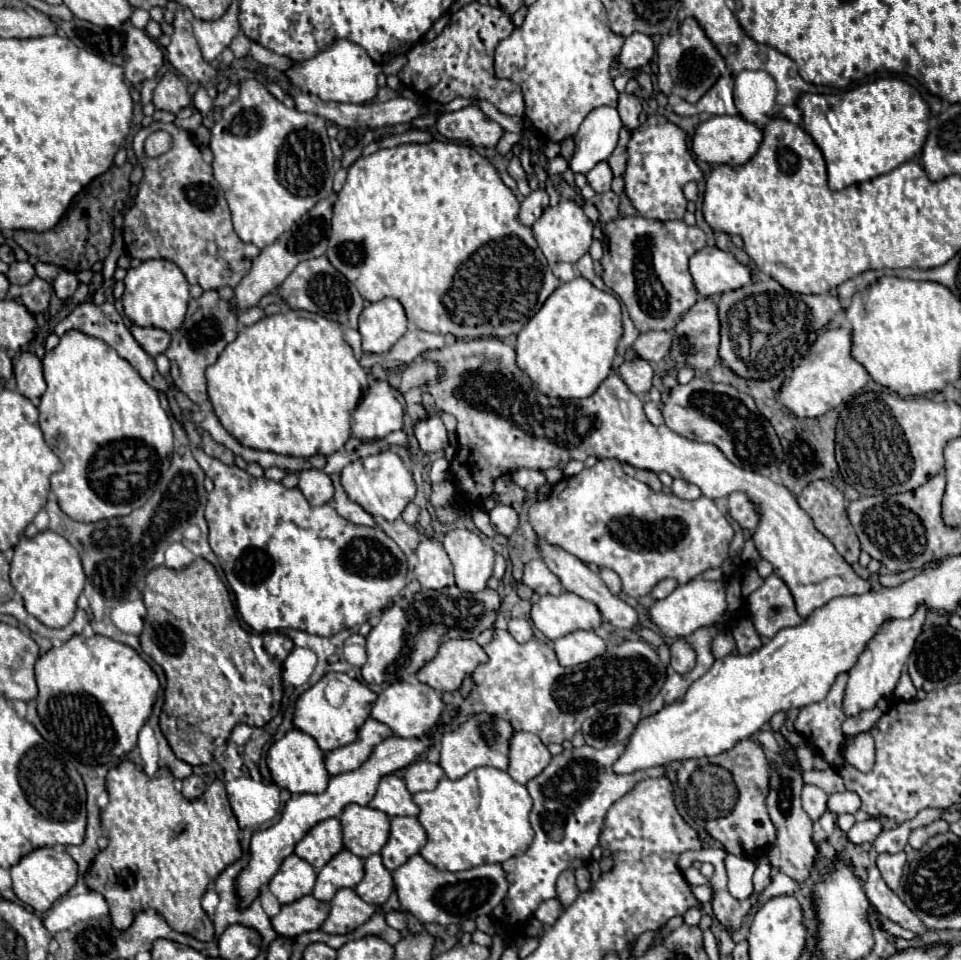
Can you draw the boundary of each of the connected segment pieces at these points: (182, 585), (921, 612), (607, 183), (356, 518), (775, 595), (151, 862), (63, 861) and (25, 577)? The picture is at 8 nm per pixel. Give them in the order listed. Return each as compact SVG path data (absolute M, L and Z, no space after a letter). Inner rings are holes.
M197 559L181 571L169 567L153 569L145 579L143 603L147 607L147 619L143 633L139 635L141 649L163 667L167 677L165 713L159 715L159 727L181 761L189 765L211 763L215 747L229 739L229 733L237 723L263 727L277 715L283 695L281 665L265 651L260 634L241 629L235 619L229 591L209 561Z
M917 605L917 613L913 613L913 617L907 617L905 621L889 621L889 625L885 625L885 629L881 629L881 633L877 633L877 637L869 641L869 649L861 653L857 665L849 671L849 681L843 701L843 711L847 717L873 709L881 697L889 695L895 689L899 675L907 663L907 657L915 645L915 639L921 633L925 617L927 617L925 605Z
M607 161L597 163L589 173L587 173L587 181L593 187L595 193L605 193L611 189L611 181L613 181L613 173L607 165Z
M331 475L331 479L333 479L333 485L335 485L335 509L337 509L337 513L341 517L345 517L347 521L351 521L351 523L365 525L365 527L375 527L375 519L367 511L363 511L361 505L353 503L345 495L345 491L343 491L343 487L339 483L339 475Z
M769 575L765 583L749 595L749 615L757 633L767 639L785 627L803 623L795 611L789 587L777 575Z
M123 761L107 773L107 793L109 805L105 807L105 811L101 811L101 827L103 831L107 831L109 845L95 855L91 867L87 869L85 885L105 897L113 925L117 929L127 929L137 913L153 907L157 913L163 915L163 919L173 931L191 935L199 941L211 941L215 937L213 923L201 909L201 897L207 891L207 885L214 881L229 863L241 857L241 845L237 845L239 825L231 811L221 780L213 781L199 799L187 801L173 787L173 775L169 773L169 769L159 769L153 777L149 777L139 771L131 761Z
M41 847L23 855L21 861L15 867L11 867L11 879L13 879L13 891L23 903L31 905L35 911L47 911L55 899L65 895L75 885L77 863L65 851L59 853L51 847Z
M45 529L35 537L21 537L11 559L11 585L23 597L25 609L47 627L65 627L77 609L77 597L85 585L79 553L65 537Z

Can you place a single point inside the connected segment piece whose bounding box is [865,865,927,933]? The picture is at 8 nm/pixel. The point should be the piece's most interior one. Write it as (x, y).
(885, 900)

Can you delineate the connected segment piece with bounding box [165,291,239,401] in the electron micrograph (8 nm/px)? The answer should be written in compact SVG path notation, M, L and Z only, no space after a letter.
M205 291L199 299L189 301L189 309L185 315L183 325L171 333L171 345L165 355L171 361L171 379L175 387L185 393L191 401L205 401L207 387L205 387L205 369L213 365L219 353L237 337L237 315L231 313L229 303L219 297L217 291Z

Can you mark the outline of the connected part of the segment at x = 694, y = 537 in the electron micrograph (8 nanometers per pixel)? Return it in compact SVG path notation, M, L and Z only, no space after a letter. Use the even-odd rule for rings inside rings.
M601 459L595 467L583 469L575 477L561 479L545 501L529 507L529 521L533 531L543 541L549 541L549 545L565 549L583 563L615 571L621 577L623 591L631 597L647 595L661 579L671 577L679 583L687 583L707 569L721 567L729 559L729 545L733 539L733 527L711 499L699 497L695 501L685 501L675 495L657 493L649 485L629 477L617 459Z

